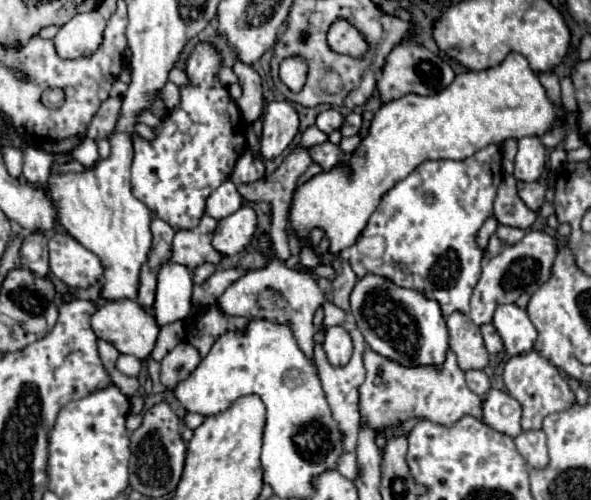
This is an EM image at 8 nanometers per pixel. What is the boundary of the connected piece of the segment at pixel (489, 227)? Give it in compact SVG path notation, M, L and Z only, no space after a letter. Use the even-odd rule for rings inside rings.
M490 216L490 218L484 222L484 226L478 230L478 246L480 246L482 250L486 248L490 236L496 232L496 228L498 228L498 220L496 220L494 216Z

